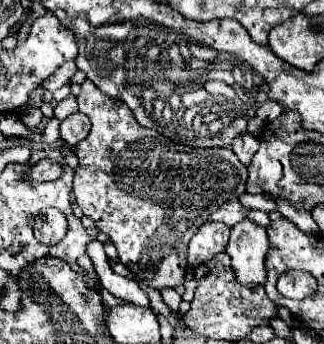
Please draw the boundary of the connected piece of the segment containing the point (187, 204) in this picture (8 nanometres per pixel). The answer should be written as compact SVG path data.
M84 81L82 83L82 93L78 95L78 105L80 105L80 113L86 113L92 121L92 131L90 135L74 147L74 153L78 157L78 169L76 169L76 175L74 175L74 195L76 195L76 205L82 209L82 213L86 217L90 217L96 225L98 231L104 231L112 243L116 245L118 253L120 253L120 261L148 287L154 287L154 289L164 289L164 287L180 287L184 283L184 275L186 275L186 251L188 251L188 243L192 239L192 235L206 223L208 215L212 215L212 211L216 211L222 203L226 203L228 199L234 199L234 197L240 197L244 193L244 183L248 179L248 171L244 165L240 165L240 161L236 159L234 151L230 149L190 149L186 145L180 145L180 143L174 143L162 135L158 135L156 131L152 129L144 129L136 123L136 119L132 119L132 113L128 111L128 107L124 107L124 103L120 101L114 101L114 99L108 99L94 83L88 83Z

